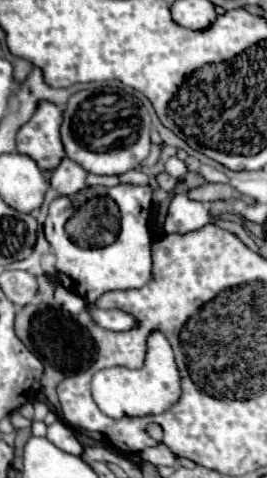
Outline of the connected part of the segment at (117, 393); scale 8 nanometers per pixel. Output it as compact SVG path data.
M156 330L147 340L146 362L144 368L130 372L116 372L114 368L105 368L92 378L92 398L96 406L110 418L124 418L124 416L148 416L160 414L168 410L180 396L180 374L174 362L172 348L165 335Z

